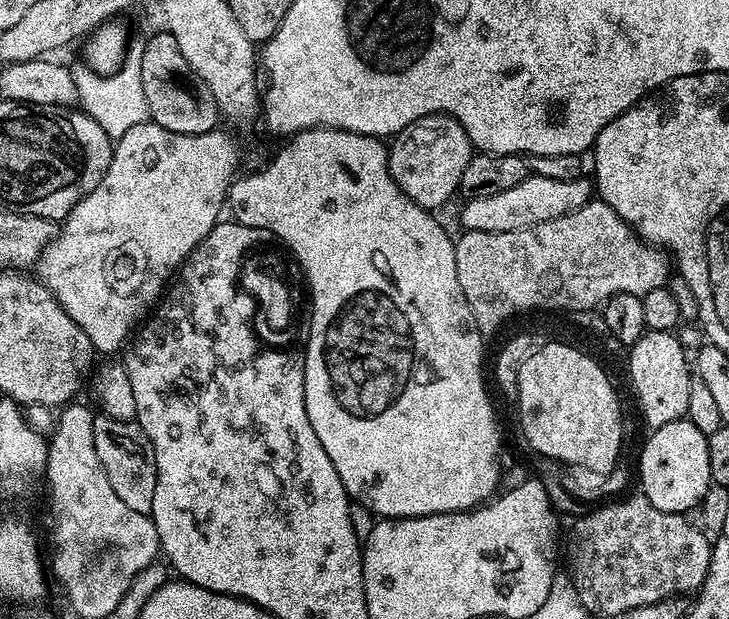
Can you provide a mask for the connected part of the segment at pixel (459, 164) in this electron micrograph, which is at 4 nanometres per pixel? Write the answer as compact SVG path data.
M443 112L410 122L401 132L391 137L388 148L388 169L394 182L415 204L437 210L453 195L457 195L462 170L472 161L474 149L466 130Z

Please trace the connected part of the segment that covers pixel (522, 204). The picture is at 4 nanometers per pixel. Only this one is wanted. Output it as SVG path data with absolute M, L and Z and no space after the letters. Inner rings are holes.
M529 174L518 186L502 190L499 194L479 196L467 201L460 212L463 227L470 232L509 232L534 228L536 225L562 218L587 204L594 196L594 184L591 179L581 178L574 181L556 181L554 178Z

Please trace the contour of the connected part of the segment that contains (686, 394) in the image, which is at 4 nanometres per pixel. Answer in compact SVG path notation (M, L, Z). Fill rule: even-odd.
M645 331L636 344L627 349L628 376L640 403L639 415L649 429L661 428L675 420L687 417L690 406L690 382L694 378L690 361L680 345L679 335L672 332Z

